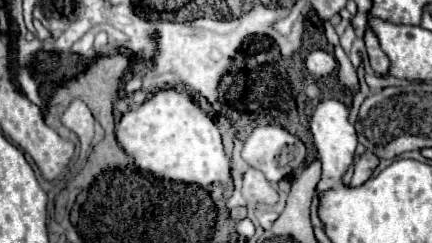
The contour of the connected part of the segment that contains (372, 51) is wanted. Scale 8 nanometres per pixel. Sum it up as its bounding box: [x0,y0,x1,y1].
[364,26,390,76]

